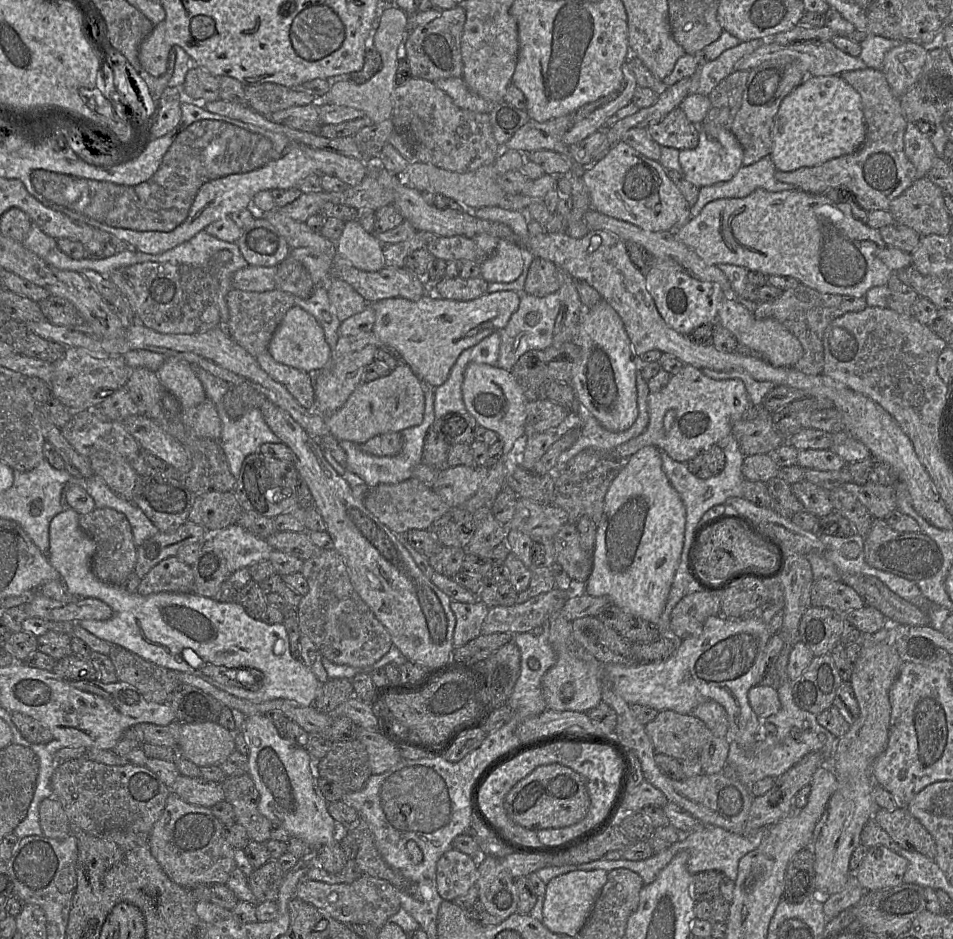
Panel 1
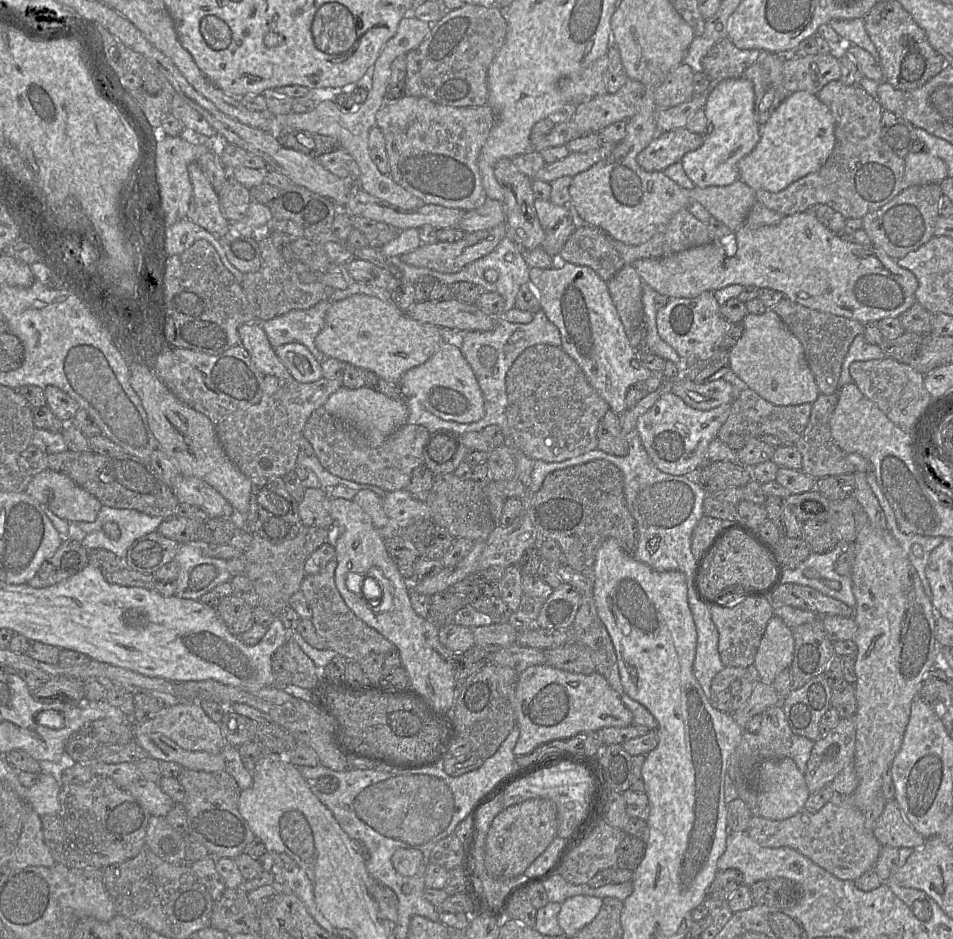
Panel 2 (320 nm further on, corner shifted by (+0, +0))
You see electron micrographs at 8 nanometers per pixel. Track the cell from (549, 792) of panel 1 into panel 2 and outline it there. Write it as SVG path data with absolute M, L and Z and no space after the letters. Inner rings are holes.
M543 798L528 799L504 808L492 821L485 845L485 867L496 880L508 880L522 875L555 838L557 832L556 805Z

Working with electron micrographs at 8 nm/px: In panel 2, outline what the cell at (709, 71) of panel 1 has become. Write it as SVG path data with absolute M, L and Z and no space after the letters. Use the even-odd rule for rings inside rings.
M602 143L599 148L586 152L571 152L554 163L546 164L532 178L551 183L562 176L574 177L607 158L617 143Z

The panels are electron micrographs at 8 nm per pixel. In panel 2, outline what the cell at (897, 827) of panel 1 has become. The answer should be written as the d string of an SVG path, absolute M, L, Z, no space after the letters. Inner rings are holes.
M895 800L886 803L873 834L881 846L893 848L917 849L927 840L905 820Z

